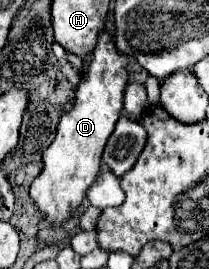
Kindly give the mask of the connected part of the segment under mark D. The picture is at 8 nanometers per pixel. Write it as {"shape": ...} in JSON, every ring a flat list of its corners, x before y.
{"shape":[[103,28,91,56,85,58,81,82,75,90,75,104,61,116,53,144,43,152,43,172,31,184,31,200,53,226,65,224,65,220,81,206,87,188,95,182,103,148,123,108,127,78,127,58,119,54,113,36]]}

